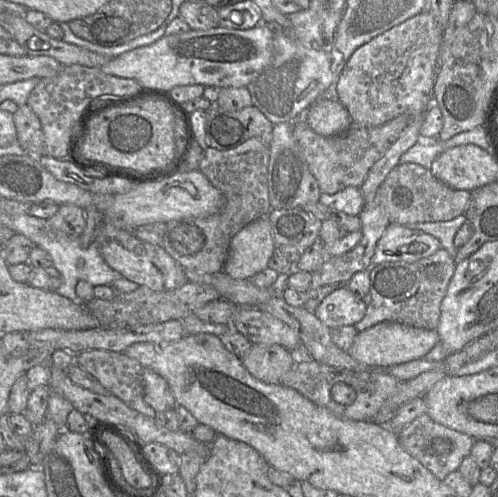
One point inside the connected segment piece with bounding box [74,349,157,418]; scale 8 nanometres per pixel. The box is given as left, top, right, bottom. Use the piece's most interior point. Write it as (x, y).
(121, 375)

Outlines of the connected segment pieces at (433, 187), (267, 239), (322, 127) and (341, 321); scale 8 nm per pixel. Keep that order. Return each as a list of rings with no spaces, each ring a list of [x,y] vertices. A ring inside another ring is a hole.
[[[411,162],[397,164],[388,173],[379,191],[389,224],[399,225],[452,220],[464,215],[470,200],[470,191],[453,189],[434,177],[430,169]]]
[[[263,216],[244,226],[231,239],[222,271],[233,279],[247,280],[264,270],[273,254],[271,223]]]
[[[319,98],[304,113],[306,124],[317,134],[335,136],[352,125],[346,108],[337,99]]]
[[[339,288],[327,295],[314,315],[330,329],[355,325],[365,315],[367,305],[347,288]]]

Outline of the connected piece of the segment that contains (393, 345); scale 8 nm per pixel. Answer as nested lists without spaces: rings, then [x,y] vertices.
[[[380,322],[358,332],[347,351],[350,356],[372,369],[387,369],[393,365],[424,358],[439,342],[436,329],[424,329],[397,322]]]

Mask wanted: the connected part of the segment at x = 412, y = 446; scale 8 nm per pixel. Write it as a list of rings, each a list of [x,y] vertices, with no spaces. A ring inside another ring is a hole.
[[[426,412],[403,428],[397,437],[402,447],[441,481],[459,468],[474,444],[471,436],[435,422]]]

